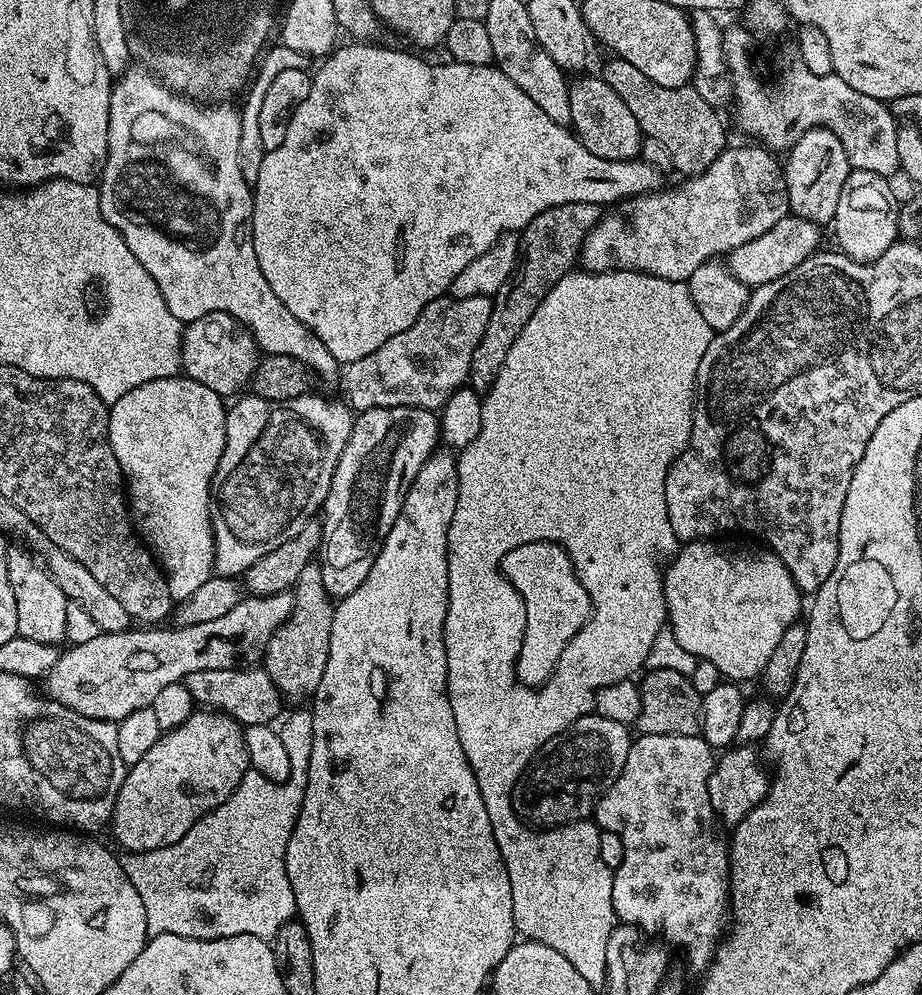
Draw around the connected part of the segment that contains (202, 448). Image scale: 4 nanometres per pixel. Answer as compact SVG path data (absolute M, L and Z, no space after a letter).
M177 374L158 378L154 382L146 382L118 398L108 410L108 437L110 446L114 450L114 458L118 458L120 469L126 477L126 496L130 501L130 512L134 517L134 524L144 524L144 512L156 512L156 524L176 540L176 536L208 536L208 530L212 527L212 479L216 476L216 467L222 458L222 450L226 442L226 400L225 397L214 394L210 386L202 386L202 382L189 380L187 375Z

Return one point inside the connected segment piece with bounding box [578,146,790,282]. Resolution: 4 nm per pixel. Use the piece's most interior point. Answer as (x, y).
(669, 233)

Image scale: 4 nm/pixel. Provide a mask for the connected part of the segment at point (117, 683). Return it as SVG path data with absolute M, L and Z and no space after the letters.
M291 591L270 594L269 596L245 595L243 600L230 610L230 614L222 614L218 618L210 618L210 622L185 624L183 626L136 626L124 632L100 631L98 638L90 638L90 642L72 644L69 652L60 652L60 661L43 677L43 691L51 700L62 702L70 710L95 720L111 720L124 722L134 710L151 708L154 698L166 690L166 686L179 684L190 674L198 674L198 670L218 670L219 668L242 668L252 666L263 657L270 638L292 614L296 601Z

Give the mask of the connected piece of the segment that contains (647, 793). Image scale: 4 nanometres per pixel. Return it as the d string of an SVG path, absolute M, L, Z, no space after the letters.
M637 735L630 746L626 766L622 766L622 774L618 774L614 783L598 797L594 813L595 823L599 824L603 831L618 834L618 838L622 838L622 846L624 847L624 861L622 866L614 869L612 878L614 882L614 910L617 921L622 924L633 924L644 934L653 932L654 935L661 936L666 943L677 944L678 947L684 948L685 954L688 955L688 964L697 974L703 973L712 963L712 955L716 952L716 945L725 935L726 917L730 912L730 864L722 864L722 839L719 842L712 842L712 846L710 846L710 836L708 836L708 819L714 815L710 806L708 783L717 759L717 753L704 741L703 735Z

